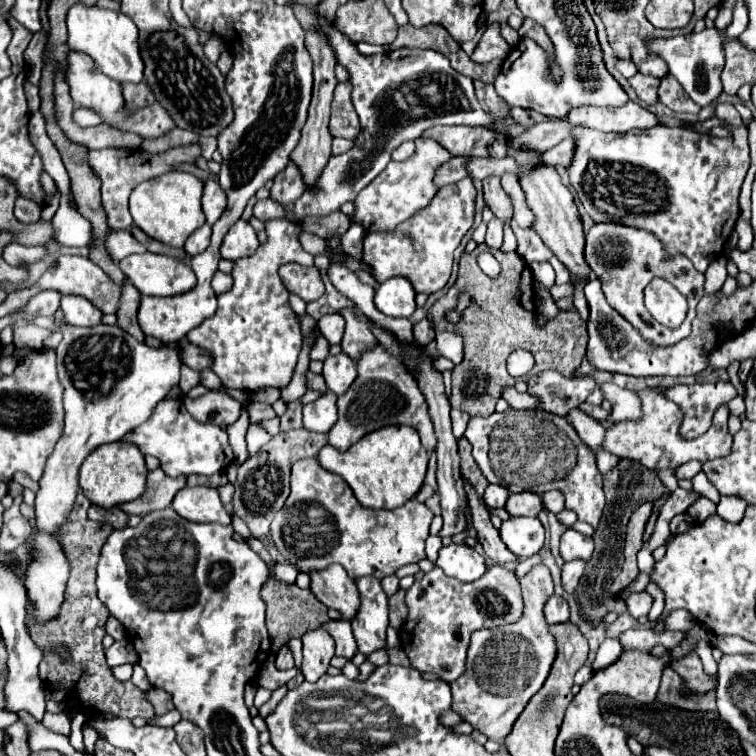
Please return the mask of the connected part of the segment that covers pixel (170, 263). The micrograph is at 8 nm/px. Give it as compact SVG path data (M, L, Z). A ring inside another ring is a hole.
M151 252L133 254L121 260L119 266L139 292L151 296L183 294L197 284L195 272L185 262L169 256Z

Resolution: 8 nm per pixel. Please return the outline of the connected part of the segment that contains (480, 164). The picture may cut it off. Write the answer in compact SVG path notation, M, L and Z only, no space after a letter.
M465 156L465 170L469 174L469 178L473 180L483 180L491 174L505 174L505 172L513 172L515 176L519 176L519 166L513 162L513 158L505 156L505 158L495 158L495 160L487 160L487 158L477 158L477 156Z

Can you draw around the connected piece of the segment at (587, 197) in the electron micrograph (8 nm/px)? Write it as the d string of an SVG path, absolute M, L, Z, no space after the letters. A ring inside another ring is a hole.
M655 126L649 130L629 130L625 134L599 132L591 128L575 128L577 150L569 170L571 186L575 186L581 204L595 222L615 222L647 230L659 238L669 256L687 256L699 272L721 254L729 234L739 220L739 192L749 170L747 126L727 126L727 138L697 134L683 128Z

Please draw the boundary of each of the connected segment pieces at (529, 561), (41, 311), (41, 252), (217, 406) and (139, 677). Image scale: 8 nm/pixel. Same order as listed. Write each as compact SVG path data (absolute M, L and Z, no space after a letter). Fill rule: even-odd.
M538 554L533 555L523 561L521 561L515 568L514 572L518 579L521 579L533 566L539 564L541 558Z
M41 290L33 298L29 298L29 302L23 308L15 310L13 314L27 312L31 316L53 316L55 310L59 308L59 302L61 302L61 292L57 292L57 290Z
M15 242L3 246L3 252L1 252L1 258L11 266L33 264L45 256L47 256L47 246L21 246Z
M219 390L219 392L207 392L201 398L183 398L185 408L189 410L189 414L199 420L199 422L209 422L209 424L217 424L217 426L231 426L239 414L239 402L235 398L231 398L227 392Z
M136 664L133 667L133 674L131 677L131 681L143 692L146 692L152 687L152 685L149 683L147 679L145 671L143 670L143 668L141 668L141 666L139 666L139 664Z

